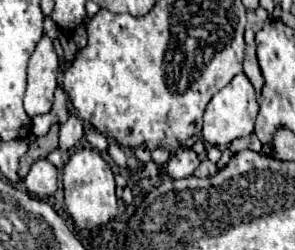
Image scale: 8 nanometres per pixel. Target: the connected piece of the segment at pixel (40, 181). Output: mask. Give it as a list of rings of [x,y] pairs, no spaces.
[[[38,160],[24,178],[24,186],[36,198],[50,198],[56,192],[56,178],[56,166],[52,166],[48,160]]]

